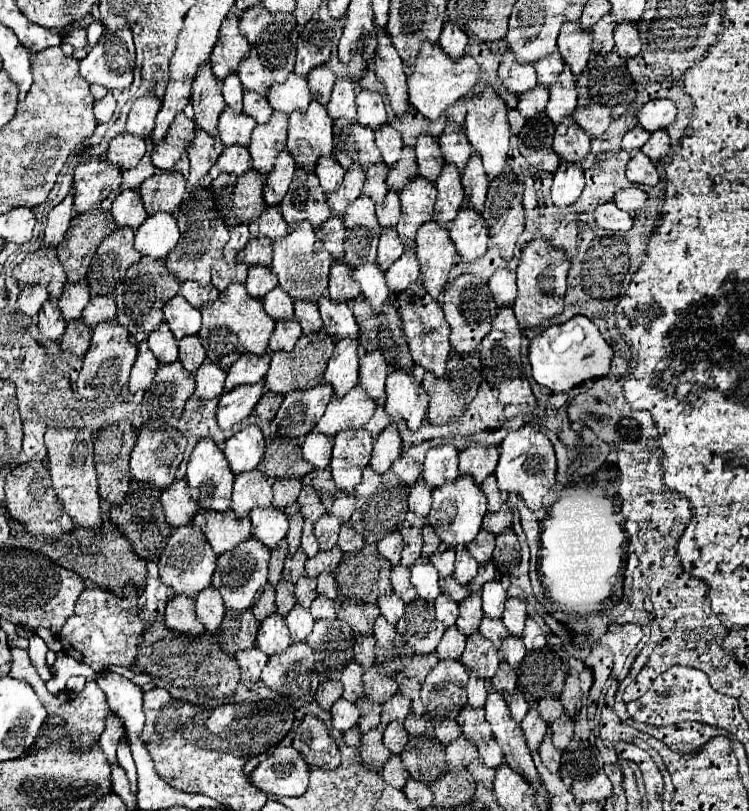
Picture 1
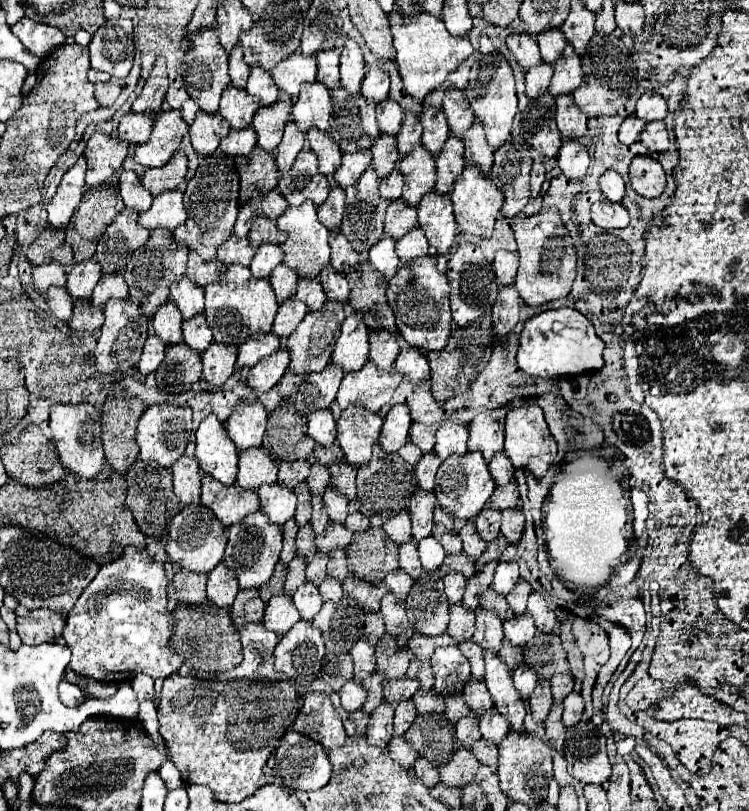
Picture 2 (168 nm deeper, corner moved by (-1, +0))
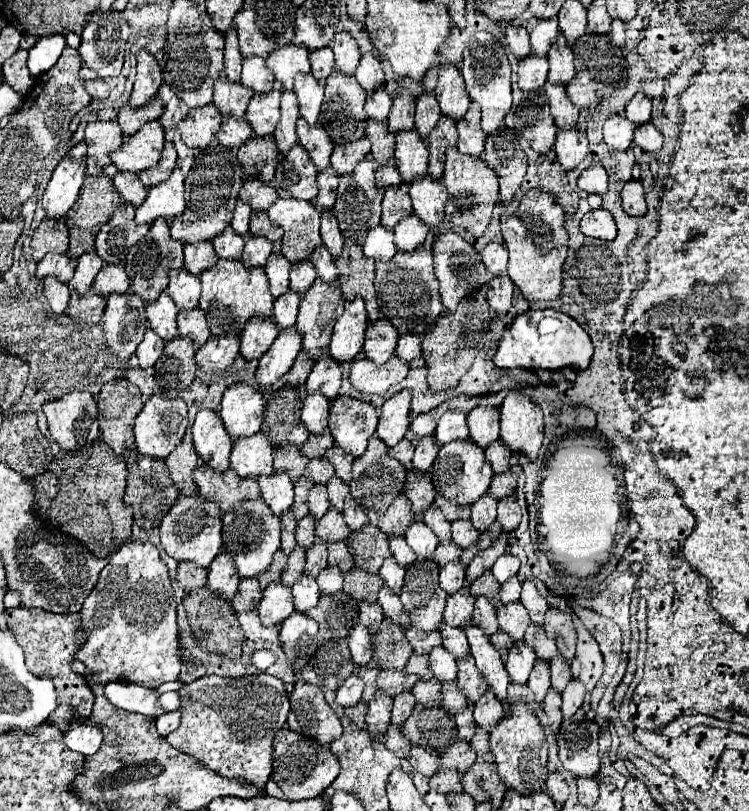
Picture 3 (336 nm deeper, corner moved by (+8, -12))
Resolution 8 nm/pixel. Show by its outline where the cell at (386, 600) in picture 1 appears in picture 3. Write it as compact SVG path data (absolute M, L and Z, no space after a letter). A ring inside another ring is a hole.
M391 557L391 559L387 559L387 561L383 563L383 567L381 567L379 575L381 575L381 579L383 579L385 587L389 587L395 595L399 595L399 591L401 591L401 587L403 587L405 569L401 569L393 557Z

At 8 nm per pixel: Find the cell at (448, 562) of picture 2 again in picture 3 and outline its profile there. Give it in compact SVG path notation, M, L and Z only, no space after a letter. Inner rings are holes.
M449 541L449 543L439 543L437 545L433 561L437 563L437 567L445 567L447 563L459 561L459 557L461 557L461 549L453 541Z

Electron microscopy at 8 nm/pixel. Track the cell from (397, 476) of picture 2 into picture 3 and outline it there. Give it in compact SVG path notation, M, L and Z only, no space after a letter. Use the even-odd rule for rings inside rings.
M373 435L369 439L369 447L365 451L365 455L361 459L355 459L353 463L353 479L351 479L351 497L365 509L365 511L375 511L375 513L383 513L393 497L397 497L403 487L405 487L405 477L407 477L407 471L405 467L391 459L385 451L385 445L379 441L377 435Z

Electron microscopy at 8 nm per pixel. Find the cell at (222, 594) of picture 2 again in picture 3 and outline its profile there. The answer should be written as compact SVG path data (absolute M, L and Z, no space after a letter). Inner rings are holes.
M219 553L209 565L207 589L219 593L223 599L231 599L237 591L237 585L239 579L237 579L237 569L233 567L233 559L229 559L225 553Z

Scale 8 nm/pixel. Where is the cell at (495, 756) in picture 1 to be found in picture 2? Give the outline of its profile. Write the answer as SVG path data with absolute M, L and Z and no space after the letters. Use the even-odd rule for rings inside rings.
M494 707L490 711L486 711L486 715L482 715L482 719L480 719L482 737L492 741L494 745L498 745L506 737L508 727L510 727L510 723L506 723L506 719L502 719L502 713L494 711Z

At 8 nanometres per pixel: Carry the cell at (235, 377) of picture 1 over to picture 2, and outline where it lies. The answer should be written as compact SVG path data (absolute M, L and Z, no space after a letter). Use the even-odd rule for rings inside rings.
M270 331L270 335L254 335L254 339L246 339L246 343L242 343L242 347L238 347L238 361L236 367L252 367L256 365L260 359L272 355L276 349L280 347L280 339L276 339L276 335Z

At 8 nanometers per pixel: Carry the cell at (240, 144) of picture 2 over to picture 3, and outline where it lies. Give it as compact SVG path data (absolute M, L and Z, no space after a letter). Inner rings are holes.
M237 119L223 121L221 129L217 133L217 141L219 141L221 147L235 151L251 137L251 133L253 131L249 131L249 123L245 123L245 119L241 119L241 121L237 121Z

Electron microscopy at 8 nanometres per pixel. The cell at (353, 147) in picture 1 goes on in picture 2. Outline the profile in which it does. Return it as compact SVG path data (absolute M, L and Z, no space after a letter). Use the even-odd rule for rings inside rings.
M336 87L332 91L332 113L330 113L330 129L334 141L340 145L344 153L354 153L358 149L370 149L374 139L380 135L378 123L376 123L376 113L374 113L374 103L366 101L366 97L358 91L358 95L350 95L346 89Z

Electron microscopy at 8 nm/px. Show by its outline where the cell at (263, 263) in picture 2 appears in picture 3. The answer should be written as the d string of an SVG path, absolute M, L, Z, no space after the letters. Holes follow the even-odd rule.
M247 239L245 249L243 249L243 265L245 269L253 267L265 267L267 259L271 255L271 243L267 239Z

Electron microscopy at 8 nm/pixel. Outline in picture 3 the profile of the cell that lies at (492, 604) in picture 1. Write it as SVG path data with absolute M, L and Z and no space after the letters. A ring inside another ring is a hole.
M509 553L501 555L497 559L497 563L493 565L493 569L491 569L491 573L493 573L493 577L495 577L497 583L505 583L509 577L517 575L517 571L519 571L519 559L513 557L513 555L509 555Z

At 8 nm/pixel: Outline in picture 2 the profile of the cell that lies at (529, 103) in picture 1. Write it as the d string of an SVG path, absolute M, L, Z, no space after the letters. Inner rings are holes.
M540 63L538 67L532 67L532 71L526 71L526 95L530 99L536 99L546 93L550 79L552 79L554 67L550 63Z

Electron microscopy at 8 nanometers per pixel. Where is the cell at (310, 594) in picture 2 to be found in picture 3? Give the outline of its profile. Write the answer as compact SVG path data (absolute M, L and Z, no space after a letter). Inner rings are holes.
M301 575L301 579L297 579L297 583L291 587L291 591L293 591L293 603L295 603L297 613L307 613L319 601L317 581L309 579L307 575Z

